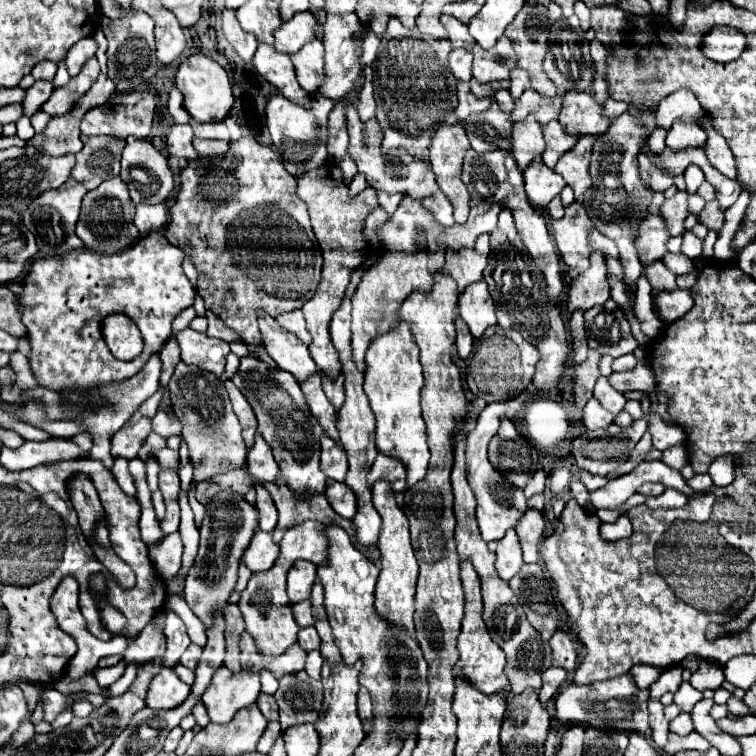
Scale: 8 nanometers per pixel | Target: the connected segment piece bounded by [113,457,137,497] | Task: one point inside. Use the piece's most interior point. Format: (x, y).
(121, 473)

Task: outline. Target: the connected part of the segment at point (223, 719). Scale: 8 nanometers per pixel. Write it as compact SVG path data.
M221 667L215 671L201 699L213 723L229 723L239 709L255 703L259 691L259 675L247 671L231 673L227 667Z

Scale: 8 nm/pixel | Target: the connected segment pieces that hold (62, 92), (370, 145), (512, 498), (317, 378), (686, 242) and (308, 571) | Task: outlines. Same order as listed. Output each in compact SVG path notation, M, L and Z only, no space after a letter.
M91 57L81 73L77 77L71 77L71 81L59 89L53 91L53 95L49 97L49 101L41 107L41 111L45 111L47 115L51 117L57 117L57 115L65 115L73 109L73 105L89 91L89 87L95 83L99 75L99 63L97 63L97 57Z
M355 107L347 109L347 129L349 129L349 155L351 159L357 163L359 173L363 173L367 177L367 183L377 189L377 191L385 191L385 193L401 193L401 195L409 195L413 199L419 199L421 203L425 203L425 207L435 215L435 219L441 225L453 225L453 209L449 199L443 195L443 191L439 189L439 185L435 183L433 171L429 167L429 163L425 159L417 159L411 157L407 151L401 151L399 161L397 163L389 163L385 161L383 153L381 153L381 141L383 141L383 131L379 121L373 117L367 123L363 123L357 115Z
M521 393L517 399L507 401L507 403L491 403L487 405L481 415L477 417L473 429L469 431L469 441L465 441L465 455L467 455L467 481L475 493L477 499L477 523L479 523L479 531L481 537L489 543L489 541L497 541L503 539L503 535L507 533L507 529L515 527L517 521L521 519L521 515L527 511L527 499L523 495L521 489L513 487L497 469L493 469L493 465L487 459L487 443L491 441L491 437L497 433L497 421L499 417L513 413L515 409L519 411L525 403L527 403L529 395Z
M315 373L313 377L309 377L309 381L303 381L299 383L303 393L305 393L305 401L309 405L309 411L313 413L313 417L317 417L317 421L321 423L323 431L327 437L331 437L333 441L339 439L339 433L337 433L337 415L335 415L335 409L333 405L327 401L325 393L323 393L323 387L321 387L321 375Z
M685 231L685 233L683 233L681 253L683 253L685 257L689 257L691 261L695 261L695 259L701 257L701 245L703 245L703 241L701 241L699 237L695 237L691 231Z
M297 561L287 575L287 595L291 603L309 599L311 587L317 579L317 567L311 561Z

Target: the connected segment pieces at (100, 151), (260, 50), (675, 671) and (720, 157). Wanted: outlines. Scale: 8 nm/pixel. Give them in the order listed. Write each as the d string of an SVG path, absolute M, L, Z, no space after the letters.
M99 137L99 139L85 139L83 149L75 155L77 163L71 171L71 177L87 187L87 191L99 187L105 179L119 175L119 161L125 141Z
M261 43L255 51L253 57L253 67L257 69L259 75L263 75L283 97L293 101L295 105L301 105L305 109L311 107L311 95L305 93L305 89L299 87L295 73L293 73L293 63L289 55L279 53L273 49L273 45Z
M675 665L675 667L669 667L669 669L665 669L665 671L661 671L661 675L659 675L659 679L649 687L649 691L651 691L651 699L659 699L663 693L667 693L667 691L671 691L671 693L675 693L677 689L679 689L679 685L681 685L681 667L679 665Z
M705 117L705 121L701 123L707 131L707 143L705 143L705 155L711 163L711 167L715 169L721 169L721 173L725 177L731 177L735 179L737 175L737 169L735 169L735 159L733 159L733 153L729 149L729 145L725 143L725 139L715 131L711 129L711 119Z

